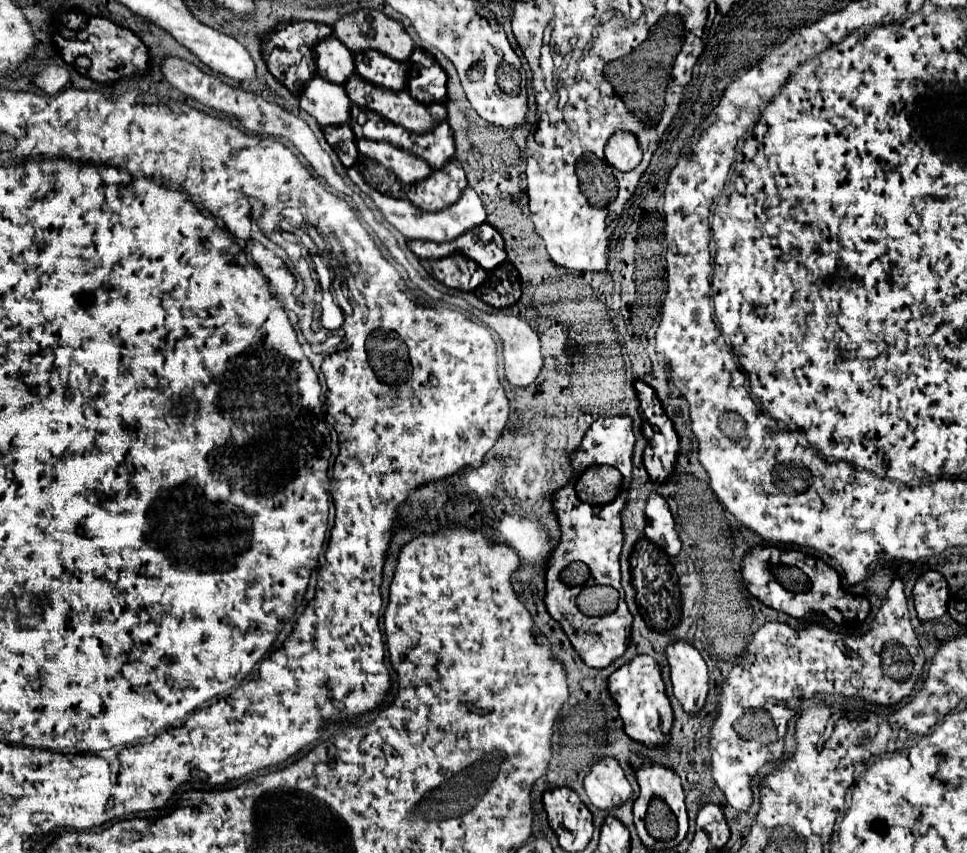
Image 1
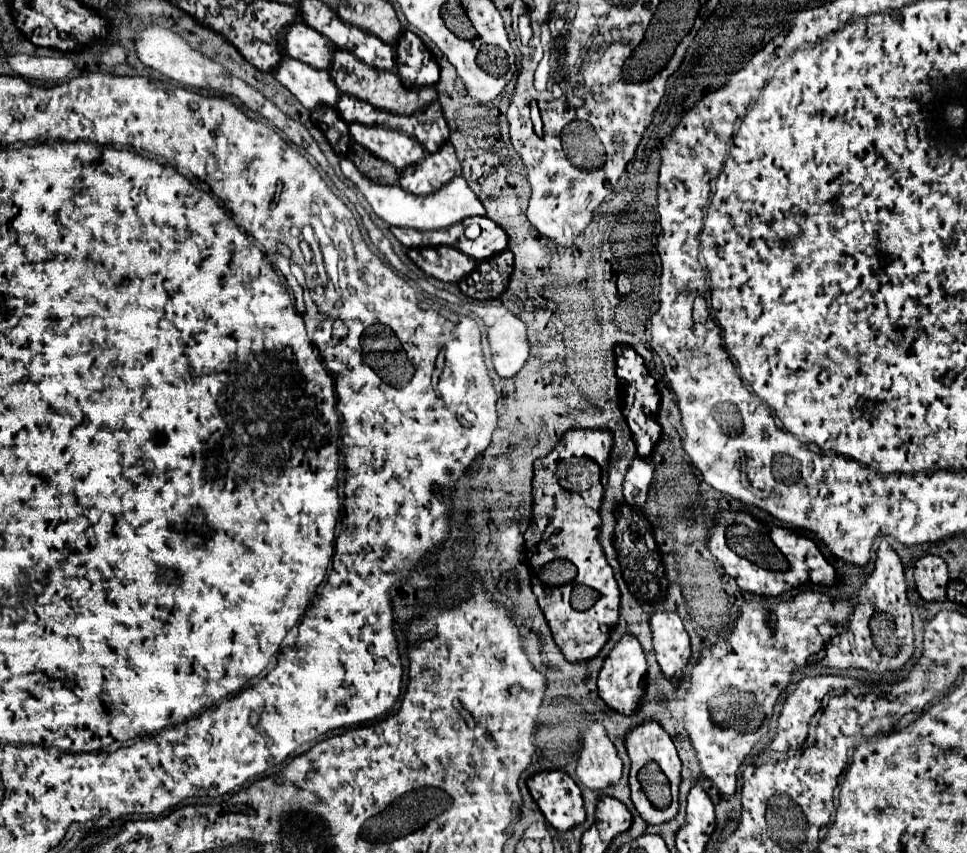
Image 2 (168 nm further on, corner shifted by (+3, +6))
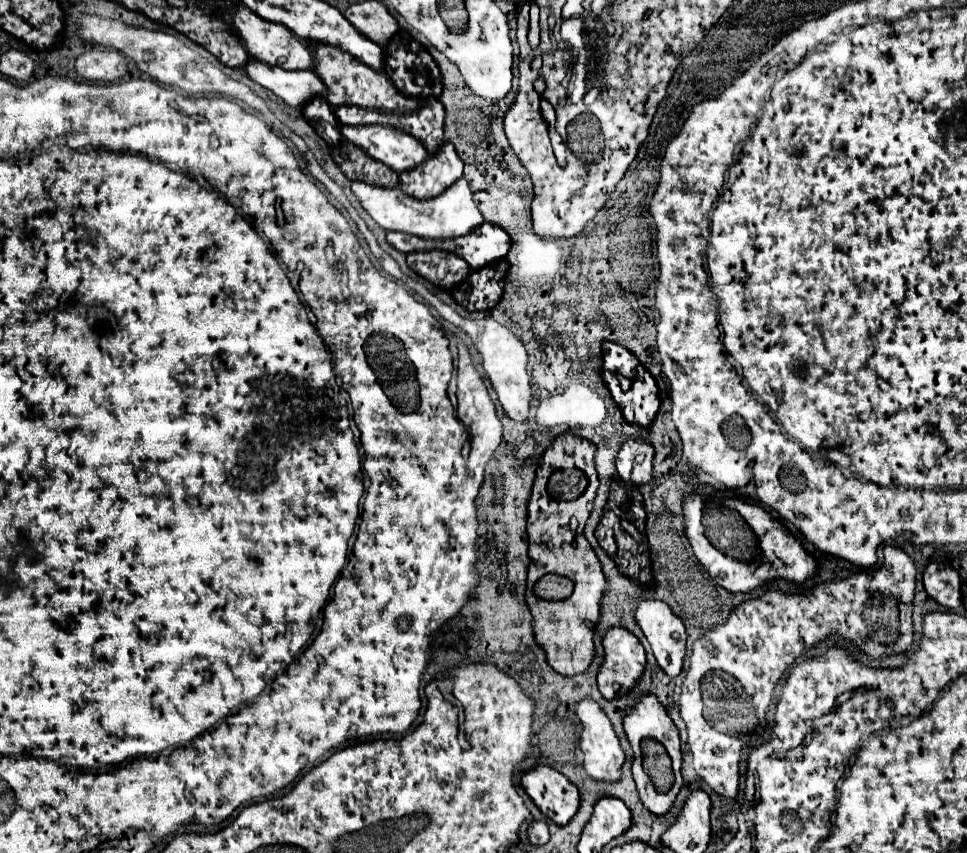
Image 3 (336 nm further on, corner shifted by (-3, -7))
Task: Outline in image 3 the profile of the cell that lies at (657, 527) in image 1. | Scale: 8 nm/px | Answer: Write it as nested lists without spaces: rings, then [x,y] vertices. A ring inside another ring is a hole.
[[[642,440],[626,442],[616,456],[616,470],[620,480],[632,488],[642,488],[652,482],[654,468],[654,448]]]

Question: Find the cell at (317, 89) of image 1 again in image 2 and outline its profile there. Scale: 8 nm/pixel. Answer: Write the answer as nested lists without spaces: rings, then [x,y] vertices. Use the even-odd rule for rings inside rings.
[[[284,59],[276,71],[274,79],[282,83],[306,109],[316,109],[318,105],[336,105],[340,91],[332,83],[328,71],[320,71],[300,63],[298,59]]]

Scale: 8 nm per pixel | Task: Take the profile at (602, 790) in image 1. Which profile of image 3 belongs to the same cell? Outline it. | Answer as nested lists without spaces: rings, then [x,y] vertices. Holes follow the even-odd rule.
[[[586,698],[576,706],[576,714],[582,720],[582,738],[580,738],[580,748],[584,752],[584,770],[590,778],[594,778],[596,782],[604,782],[604,784],[616,784],[622,778],[622,764],[624,764],[624,752],[620,748],[618,736],[608,720],[608,716],[602,712],[602,708]]]

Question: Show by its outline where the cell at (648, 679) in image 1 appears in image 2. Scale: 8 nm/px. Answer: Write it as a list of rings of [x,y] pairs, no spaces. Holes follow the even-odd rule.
[[[624,635],[620,639],[620,643],[604,659],[604,665],[598,675],[598,693],[618,713],[632,715],[640,709],[638,703],[640,703],[640,697],[644,695],[644,689],[646,689],[644,679],[646,679],[646,655],[634,635]]]

